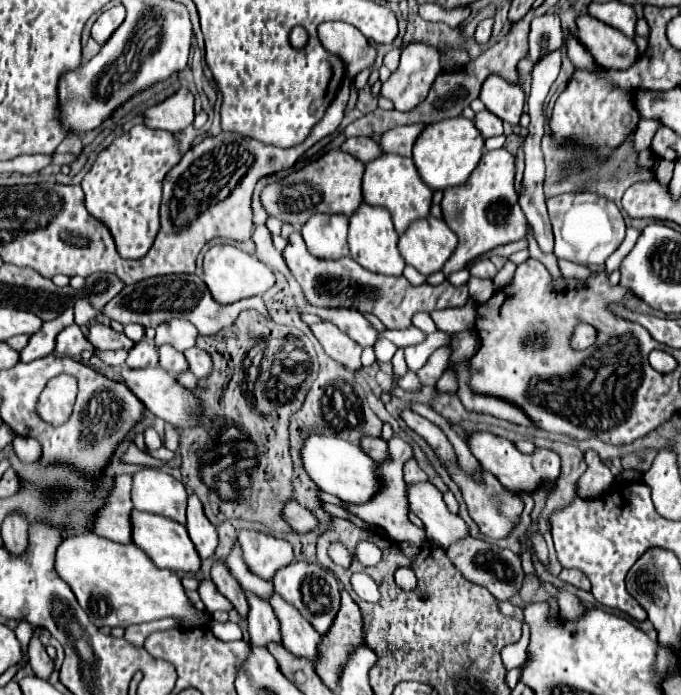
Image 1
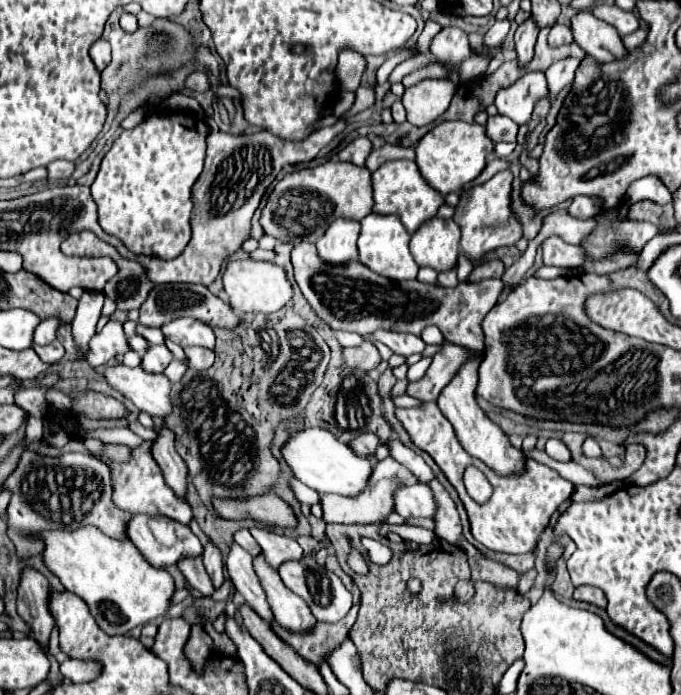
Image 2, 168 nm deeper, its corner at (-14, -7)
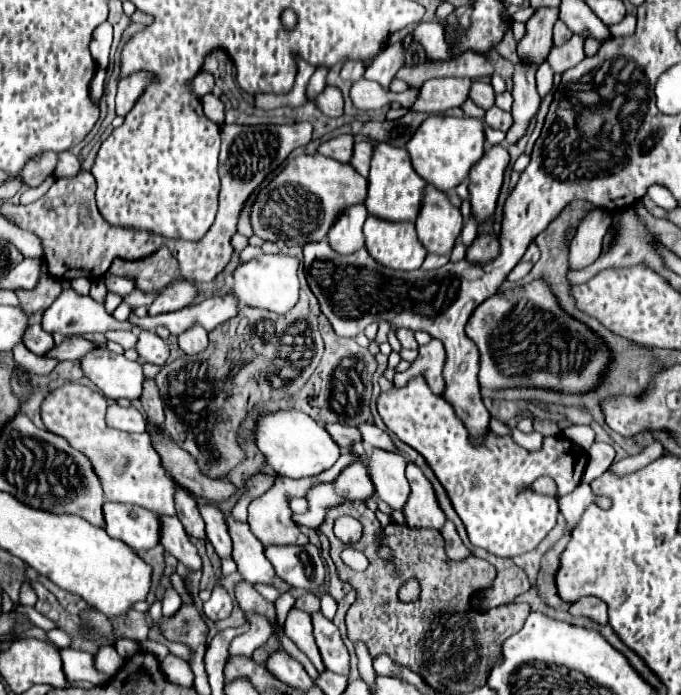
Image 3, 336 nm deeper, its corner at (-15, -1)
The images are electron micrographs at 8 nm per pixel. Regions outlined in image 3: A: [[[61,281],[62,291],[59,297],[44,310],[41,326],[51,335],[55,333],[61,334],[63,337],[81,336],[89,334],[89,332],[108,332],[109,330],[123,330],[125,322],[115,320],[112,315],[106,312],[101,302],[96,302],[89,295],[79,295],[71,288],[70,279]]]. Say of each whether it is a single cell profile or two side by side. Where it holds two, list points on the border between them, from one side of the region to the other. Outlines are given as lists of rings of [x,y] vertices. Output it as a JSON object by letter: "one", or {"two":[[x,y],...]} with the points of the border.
{"A":"one"}

